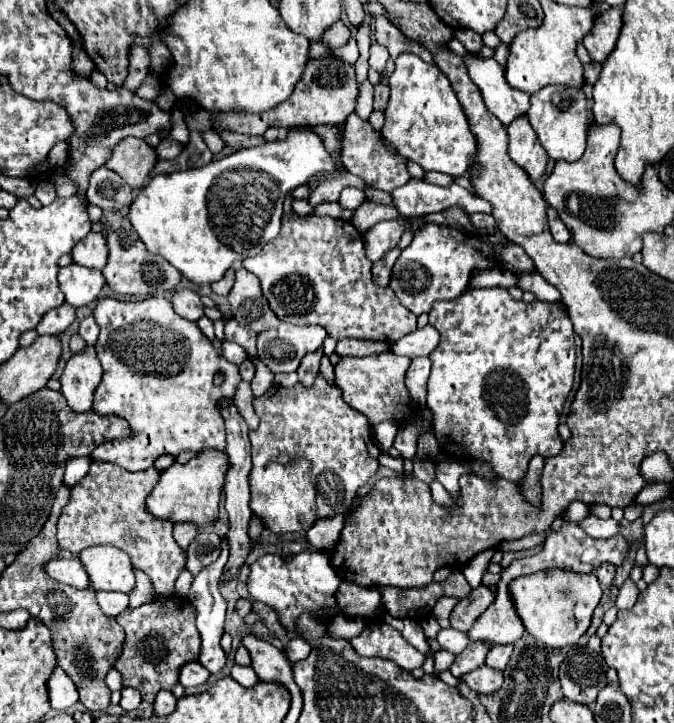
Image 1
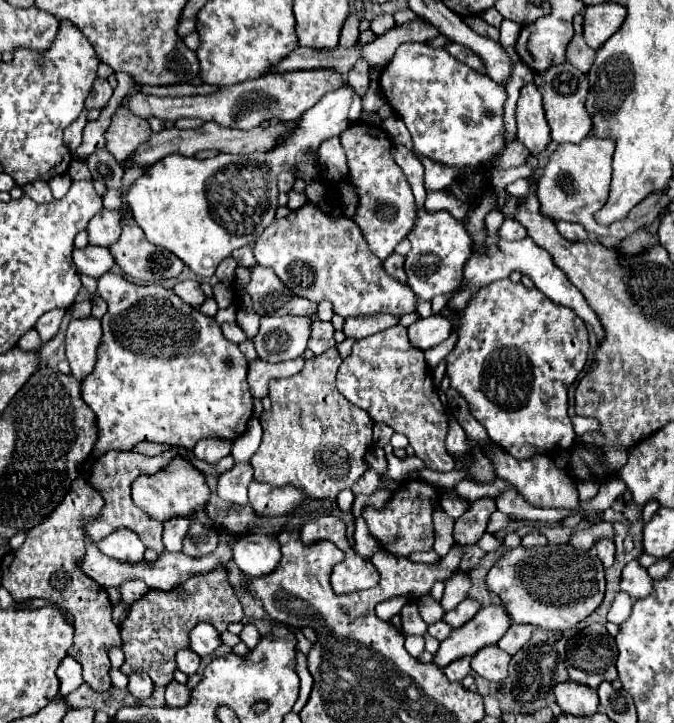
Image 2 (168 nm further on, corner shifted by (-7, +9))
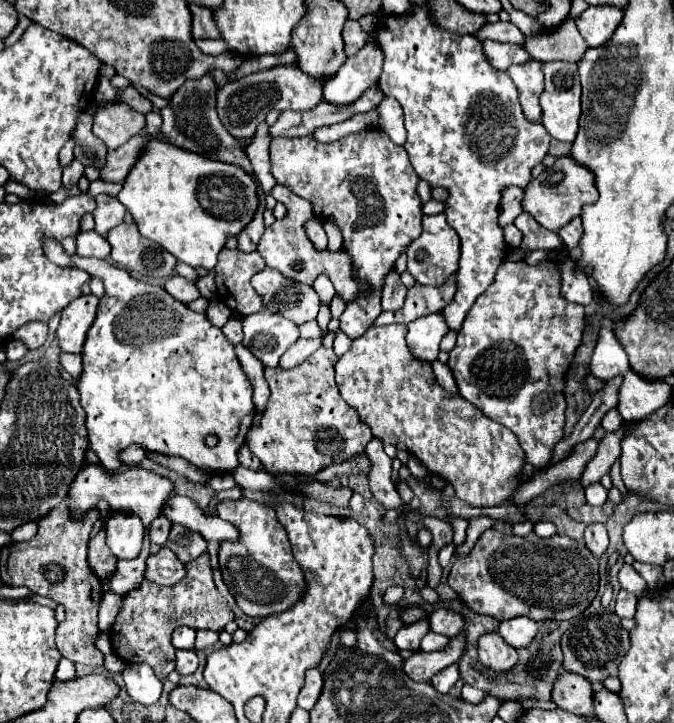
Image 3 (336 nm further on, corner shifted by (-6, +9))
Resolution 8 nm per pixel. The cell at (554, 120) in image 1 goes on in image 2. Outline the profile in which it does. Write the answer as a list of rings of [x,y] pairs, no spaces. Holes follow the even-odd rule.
[[[562,64],[562,66],[554,66],[554,68],[546,70],[546,74],[536,74],[534,84],[538,86],[538,90],[542,94],[546,120],[552,130],[552,140],[558,144],[562,144],[562,142],[580,144],[594,128],[592,116],[586,110],[586,96],[590,92],[586,74],[582,74],[580,70],[576,70],[570,64]]]

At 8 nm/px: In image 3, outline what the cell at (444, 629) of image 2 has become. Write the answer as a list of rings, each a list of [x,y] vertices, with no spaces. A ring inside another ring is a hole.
[[[419,620],[419,622],[413,622],[413,624],[401,626],[401,630],[395,634],[393,642],[395,642],[395,646],[401,648],[401,650],[417,652],[417,650],[419,650],[419,642],[421,642],[421,638],[423,638],[427,632],[429,632],[427,620]]]

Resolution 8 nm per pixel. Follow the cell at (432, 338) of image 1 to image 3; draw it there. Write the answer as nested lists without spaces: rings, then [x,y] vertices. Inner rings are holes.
[[[441,312],[421,316],[409,324],[407,346],[413,356],[433,362],[439,354],[439,342],[447,334],[449,326]]]

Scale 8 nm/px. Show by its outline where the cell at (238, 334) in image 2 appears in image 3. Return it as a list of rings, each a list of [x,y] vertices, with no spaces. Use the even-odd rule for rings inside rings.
[[[211,300],[209,302],[209,308],[205,310],[205,316],[207,316],[207,320],[213,324],[213,326],[217,326],[217,328],[223,328],[223,324],[229,320],[229,316],[231,316],[231,310],[221,302],[221,300]]]

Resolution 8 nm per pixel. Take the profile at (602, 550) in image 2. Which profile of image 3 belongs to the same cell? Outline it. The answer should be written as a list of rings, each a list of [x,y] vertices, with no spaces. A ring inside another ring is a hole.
[[[589,524],[585,528],[585,544],[587,548],[593,552],[593,556],[601,558],[609,546],[609,538],[607,538],[607,530],[605,530],[605,524]]]

